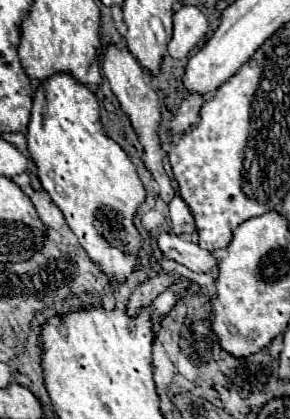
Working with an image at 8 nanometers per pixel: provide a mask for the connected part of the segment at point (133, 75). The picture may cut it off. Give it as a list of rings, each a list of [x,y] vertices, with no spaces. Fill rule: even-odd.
[[[109,44],[105,48],[105,54],[103,54],[103,74],[109,80],[111,90],[117,96],[123,112],[129,116],[135,132],[139,134],[139,140],[141,140],[141,144],[145,148],[143,162],[145,162],[145,166],[149,168],[149,172],[153,174],[153,178],[159,184],[159,196],[163,198],[163,202],[171,202],[173,196],[175,196],[175,188],[173,188],[171,178],[165,174],[163,164],[161,164],[163,162],[163,150],[161,150],[161,144],[159,144],[159,138],[157,138],[157,126],[159,126],[161,114],[159,114],[159,98],[157,98],[155,90],[147,84],[145,72],[143,72],[141,64],[137,62],[137,58],[129,50],[119,48],[117,44]]]

